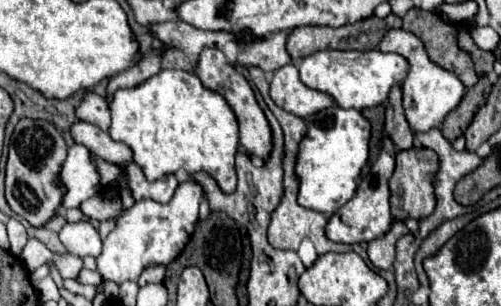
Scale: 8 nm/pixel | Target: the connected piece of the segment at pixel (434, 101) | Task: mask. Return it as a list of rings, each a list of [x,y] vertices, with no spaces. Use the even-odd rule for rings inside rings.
[[[389,30],[383,36],[383,40],[379,44],[379,50],[401,54],[409,62],[409,70],[407,70],[407,76],[403,78],[401,90],[403,90],[403,110],[405,110],[405,116],[407,116],[407,122],[409,122],[411,130],[413,132],[429,132],[431,128],[441,126],[445,114],[451,112],[459,104],[459,100],[463,98],[465,86],[461,84],[461,80],[455,74],[451,74],[451,72],[439,68],[437,64],[433,64],[427,58],[423,42],[411,32]]]

